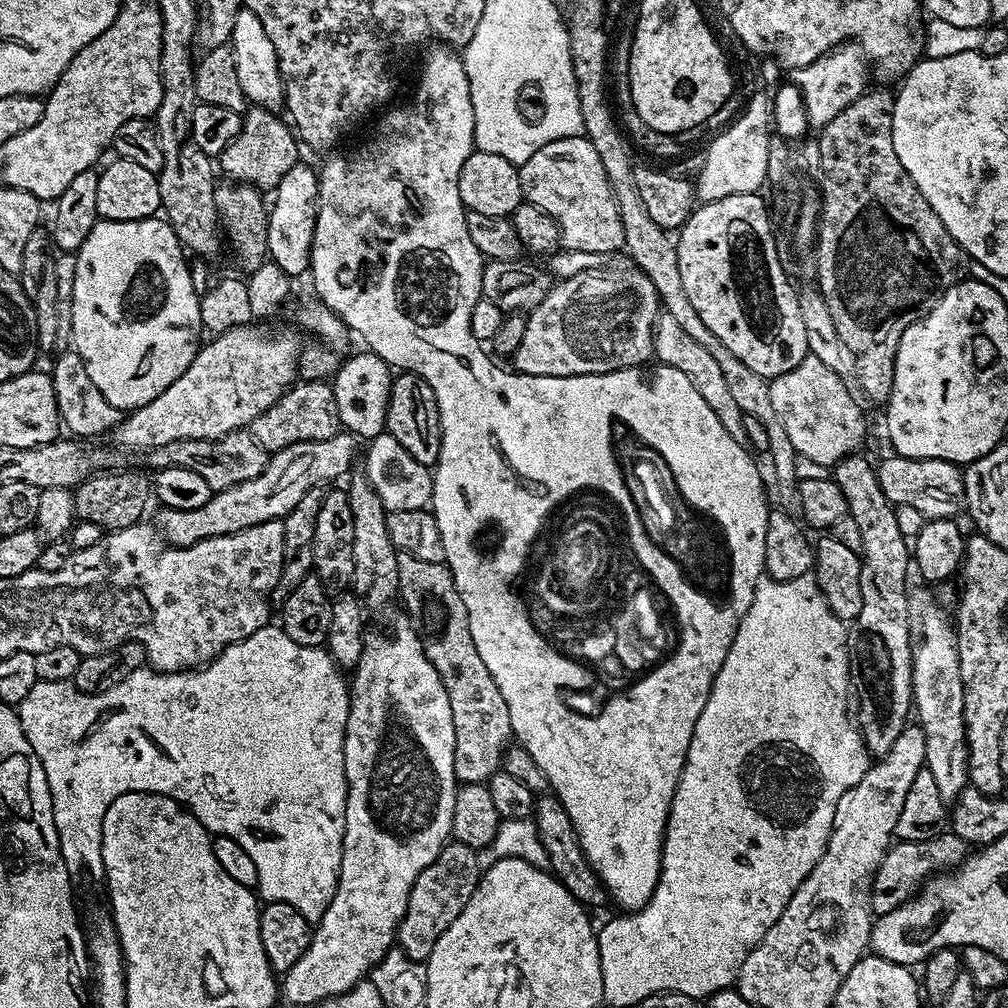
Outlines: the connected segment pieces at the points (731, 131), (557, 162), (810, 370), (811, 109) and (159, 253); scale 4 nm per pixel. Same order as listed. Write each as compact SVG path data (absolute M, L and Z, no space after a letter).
M766 95L756 96L748 104L745 112L741 111L736 119L720 133L713 136L707 145L708 152L703 153L704 165L694 180L697 199L701 203L717 201L718 198L730 197L732 194L757 193L760 186L768 180L768 145L770 143L770 100Z
M587 136L558 138L542 150L530 154L525 164L519 165L520 190L529 204L546 210L558 222L561 245L567 250L587 252L620 252L624 246L622 218L618 216L618 202L610 190L606 170L598 158L598 150Z
M811 354L804 357L802 363L794 370L781 376L771 377L770 398L774 402L774 410L778 410L778 418L782 418L782 426L786 426L786 434L790 442L794 442L794 450L810 462L822 462L835 466L839 460L859 453L868 436L868 424L864 421L864 412L860 409L858 401L852 397L852 392L847 388L845 377L840 376L826 362L818 362Z
M837 46L828 55L810 62L810 66L791 69L790 82L801 91L809 125L819 130L825 128L842 110L846 110L846 106L864 95L869 87L868 76L870 80L869 65L859 47Z
M153 218L151 220L97 219L96 225L90 230L90 234L86 234L86 242L82 242L80 251L75 255L77 269L74 275L71 347L80 355L82 362L86 362L86 374L90 374L94 386L98 386L98 390L102 390L102 398L106 398L106 402L110 402L110 406L121 410L131 410L146 406L146 402L154 402L154 398L158 398L158 394L162 394L162 390L166 390L170 386L170 382L182 378L182 374L190 366L190 362L194 362L196 352L192 350L187 352L184 347L191 342L192 336L202 332L199 313L201 297L197 295L194 286L191 284L191 270L189 261L186 259L185 249L164 218Z

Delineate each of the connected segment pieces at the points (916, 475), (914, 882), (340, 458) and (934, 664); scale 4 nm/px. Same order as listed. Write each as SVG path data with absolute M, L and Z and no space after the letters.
M888 454L884 461L879 461L876 473L878 482L882 486L882 494L892 504L902 506L915 506L922 510L922 514L929 520L951 520L961 515L964 508L964 477L957 465L945 460L911 460L905 456Z
M945 830L929 840L900 840L893 843L872 877L870 903L873 913L877 917L890 914L890 910L909 899L929 878L947 873L963 864L969 852L968 843L950 830Z
M342 430L334 434L334 438L322 438L322 442L298 442L294 446L286 446L269 455L268 465L262 474L258 474L258 478L250 478L250 482L213 492L210 502L206 502L206 506L198 506L198 510L161 507L154 519L155 527L169 545L185 548L206 538L233 536L250 526L280 520L290 514L290 510L294 510L294 506L298 506L298 502L302 502L303 496L312 488L339 481L336 479L351 466L356 456L356 444L357 437Z
M913 587L908 594L908 609L918 639L912 649L912 698L914 716L926 734L926 770L934 774L934 783L938 786L938 794L942 794L945 802L955 802L968 782L968 743L966 742L966 726L964 725L964 691L962 690L962 670L958 666L958 650L956 649L956 629L953 621L944 617L938 601L932 597L931 587Z

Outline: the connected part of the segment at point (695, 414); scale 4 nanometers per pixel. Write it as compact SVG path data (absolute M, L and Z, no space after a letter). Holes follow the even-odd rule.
M440 46L437 52L429 54L428 61L424 64L424 73L420 76L416 97L409 104L402 105L397 112L387 112L383 113L384 125L381 126L380 133L369 144L362 145L357 152L352 152L349 156L329 155L324 169L322 167L319 169L320 193L316 199L316 225L312 239L310 277L312 276L312 284L317 292L315 295L320 302L337 312L345 325L349 329L353 328L368 343L365 344L367 351L382 358L393 370L417 372L426 382L430 382L434 390L440 411L440 460L434 466L432 478L434 490L430 508L438 522L438 530L442 534L444 559L462 594L462 602L468 601L468 592L508 592L508 585L516 582L516 575L520 570L528 542L532 539L533 533L537 532L546 514L554 509L556 500L564 496L564 491L580 488L581 485L609 488L612 496L617 496L620 504L627 506L628 495L624 496L624 488L620 488L620 480L616 480L616 470L619 465L614 461L614 456L616 454L617 457L618 450L616 452L612 446L612 432L624 432L627 428L632 432L652 432L651 448L658 450L662 458L668 458L668 464L676 468L676 476L670 476L674 490L668 502L675 503L676 492L680 492L679 500L692 500L696 508L706 510L706 516L718 516L728 526L727 537L723 540L726 546L720 548L719 554L719 558L724 560L724 568L718 570L709 568L705 564L705 553L701 551L692 558L682 558L680 560L682 564L676 564L676 572L680 572L680 580L684 580L684 584L695 588L732 588L733 609L724 608L720 612L719 606L712 604L708 594L702 592L694 596L686 606L684 600L670 602L666 590L661 588L628 588L628 592L636 596L636 604L616 604L616 596L612 596L612 588L616 588L616 567L621 563L616 559L609 566L601 565L601 569L596 572L591 572L589 568L532 568L530 570L530 598L538 600L538 604L542 604L544 610L548 608L552 618L550 630L538 628L534 612L524 614L518 620L506 620L498 626L470 626L470 638L474 638L474 646L478 646L478 654L482 654L482 662L486 662L486 670L490 670L490 678L494 678L498 690L502 690L502 698L506 698L506 710L510 710L510 726L515 743L526 749L530 758L538 762L538 766L542 766L542 774L546 774L549 789L562 802L566 814L570 814L570 822L574 822L574 830L578 834L582 850L590 866L594 866L598 878L604 883L604 889L608 891L611 903L613 905L616 903L620 907L617 909L625 913L636 912L642 906L646 906L646 902L650 902L650 898L656 893L658 878L662 875L660 853L664 851L664 825L670 819L672 799L676 789L680 787L680 775L684 769L686 754L690 750L690 738L694 734L694 726L704 709L704 700L710 698L710 690L720 669L720 662L726 658L734 642L738 617L746 614L754 598L756 584L765 575L766 522L770 505L764 501L764 484L760 481L760 472L756 469L755 462L752 461L753 453L745 445L734 442L730 434L726 434L726 426L718 422L714 410L706 406L702 394L694 390L690 378L686 378L682 370L674 370L670 366L660 364L655 366L656 368L649 367L647 370L627 368L597 376L519 374L507 376L495 364L497 361L490 355L489 349L481 340L474 338L472 333L472 311L482 298L482 270L486 257L478 250L478 246L474 246L474 242L470 242L470 233L466 230L467 211L462 198L456 194L456 183L462 174L462 166L466 166L466 158L470 158L476 146L474 106L470 102L470 82L464 69L463 59L455 51ZM727 500L732 501L732 508L724 504Z

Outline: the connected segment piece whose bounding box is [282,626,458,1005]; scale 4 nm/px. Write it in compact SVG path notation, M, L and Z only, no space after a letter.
M411 626L405 628L396 628L392 632L392 636L383 636L380 632L369 631L364 638L362 646L362 658L358 658L354 671L350 676L350 710L348 711L348 721L346 722L346 738L344 739L344 765L346 766L346 782L348 783L348 793L346 794L346 830L342 838L342 862L340 863L340 873L338 874L338 882L334 890L334 898L328 904L328 909L320 916L319 924L315 925L312 941L306 950L306 954L302 954L302 958L298 958L298 962L294 962L294 966L283 977L282 980L282 1000L288 1004L316 1004L319 1005L325 1000L332 999L333 996L340 996L346 990L354 987L359 980L365 979L370 971L376 967L380 961L384 960L385 956L394 945L397 943L396 932L400 929L401 922L404 921L404 915L408 912L408 903L410 902L410 890L414 890L414 882L418 882L418 874L422 874L422 870L426 870L426 866L430 866L430 862L434 862L438 858L438 854L444 849L445 844L449 843L452 836L452 819L454 818L454 798L456 797L456 789L458 781L456 771L454 770L454 758L456 757L456 747L454 746L454 718L450 714L450 698L446 694L446 686L442 682L442 678L438 674L438 670L434 670L434 666L430 662L430 658L426 658L424 647L420 641L420 635L416 633L416 629Z

